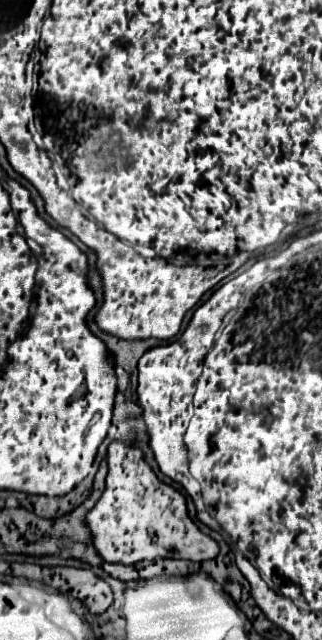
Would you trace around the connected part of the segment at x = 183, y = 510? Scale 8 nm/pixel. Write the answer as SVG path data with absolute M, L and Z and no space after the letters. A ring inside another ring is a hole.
M113 442L107 452L107 464L107 488L95 508L87 514L93 544L103 560L129 566L153 558L185 558L201 562L217 556L217 542L203 534L189 518L185 496L155 476L139 448Z

